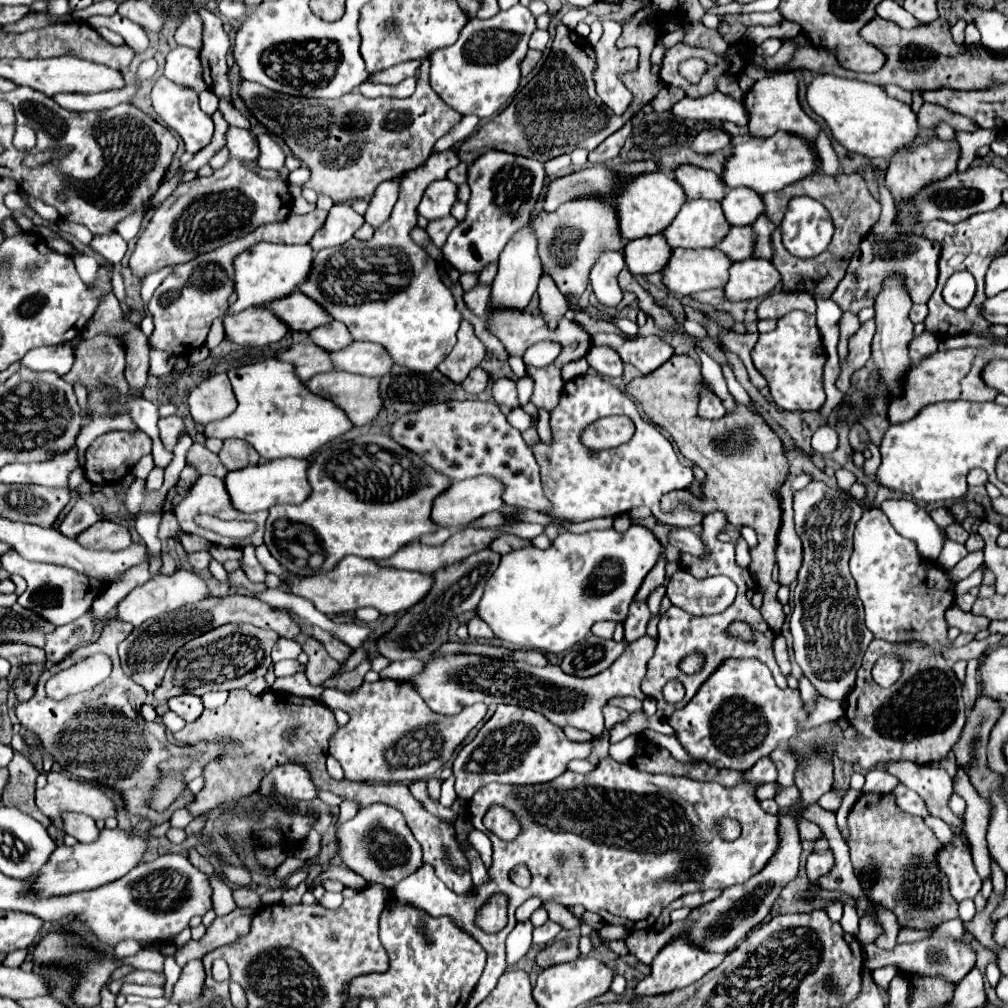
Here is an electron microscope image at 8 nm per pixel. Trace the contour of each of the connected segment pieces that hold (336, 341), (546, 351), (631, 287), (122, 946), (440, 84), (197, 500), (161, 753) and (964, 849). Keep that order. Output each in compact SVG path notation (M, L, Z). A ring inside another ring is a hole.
M332 321L330 325L324 325L324 327L318 327L316 331L310 333L310 339L324 347L326 351L340 351L344 347L348 347L354 339L348 331L348 327L340 321Z
M540 341L536 345L532 345L526 355L524 355L524 363L526 365L538 365L544 367L548 363L552 363L556 359L556 355L560 353L560 345L552 343L552 341Z
M618 275L618 283L620 283L620 289L622 291L632 291L632 293L636 293L638 299L642 299L646 295L642 291L642 287L632 279L632 275Z
M129 939L123 942L118 943L113 949L114 954L117 957L125 957L136 954L140 949L140 945L133 939Z
M514 5L490 19L470 19L454 45L428 55L432 89L460 115L490 119L498 113L520 85L520 63L528 51L528 39L536 29L536 19L524 5Z
M202 475L202 477L192 485L192 491L190 491L188 499L184 499L184 503L180 503L180 507L176 509L176 517L180 519L182 529L184 529L186 533L200 535L200 537L204 537L204 539L208 539L208 541L212 541L212 543L224 545L224 547L246 547L250 541L252 541L252 545L260 545L260 543L262 543L262 533L264 533L264 523L266 523L268 511L260 511L260 513L254 513L254 515L246 515L246 513L234 509L234 507L232 507L232 501L230 501L230 495L228 495L228 491L226 491L226 487L224 487L224 479L218 479L218 477L214 477L214 475ZM198 513L208 513L208 515L214 515L214 517L220 517L220 519L254 521L254 523L258 525L258 531L256 531L250 539L228 539L228 537L220 537L220 535L216 535L216 533L212 533L212 531L206 531L206 529L202 529L202 527L198 527L198 525L194 523L194 515L198 515Z
M118 615L110 617L102 627L102 635L94 643L78 647L64 661L52 665L40 675L34 697L16 707L16 717L20 719L22 727L32 733L54 757L54 761L58 761L72 777L110 785L122 791L128 811L154 817L156 811L148 807L148 799L154 785L160 781L158 765L172 757L172 743L166 739L164 725L154 721L148 723L140 715L136 717L136 711L146 699L146 691L124 675L116 653L118 643L124 641L132 629L134 627L124 623ZM94 653L106 653L112 659L112 673L106 681L90 691L66 697L62 701L54 701L46 695L44 685L54 673L68 669L68 665L74 661L82 661Z
M954 833L952 841L938 851L936 863L948 877L950 893L958 903L964 899L974 899L980 893L982 881L972 867L970 845L966 845L966 841L958 833Z

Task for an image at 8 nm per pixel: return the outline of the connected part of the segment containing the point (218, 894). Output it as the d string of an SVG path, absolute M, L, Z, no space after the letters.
M212 877L210 883L214 887L214 897L212 897L214 899L214 911L216 911L216 915L226 915L228 911L232 911L232 907L236 907L236 903L232 899L232 889L216 877Z

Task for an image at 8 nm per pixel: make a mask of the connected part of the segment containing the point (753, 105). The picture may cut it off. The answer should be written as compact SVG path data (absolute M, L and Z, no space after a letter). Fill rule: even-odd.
M794 71L756 81L752 89L744 95L744 107L748 111L748 131L752 137L766 139L772 137L776 129L784 129L784 131L792 131L794 135L804 135L804 139L814 143L820 131L820 125L804 113L798 101L798 77L794 75Z

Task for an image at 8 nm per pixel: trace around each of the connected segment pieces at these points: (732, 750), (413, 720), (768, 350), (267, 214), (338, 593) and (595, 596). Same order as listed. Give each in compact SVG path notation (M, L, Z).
M724 659L724 663L702 683L692 701L676 711L668 723L674 727L684 749L698 761L724 769L748 771L758 759L770 755L796 733L840 717L844 717L842 701L818 695L814 711L808 713L798 689L776 687L768 667L758 659Z
M378 679L374 683L364 681L352 693L326 689L322 701L338 701L338 709L350 715L350 723L330 737L330 753L340 761L346 779L366 783L410 783L436 777L454 749L486 715L484 703L466 707L454 717L436 715L412 683L392 679Z
M790 311L778 321L776 331L760 335L752 349L752 361L760 375L766 377L772 399L788 411L816 411L826 395L822 389L822 367L826 351L816 327L816 317L804 311Z
M230 127L228 129L228 151L230 151L230 159L226 161L224 167L216 169L210 177L196 177L194 181L182 183L166 201L160 203L160 207L156 209L148 227L138 237L136 249L128 261L128 267L136 279L144 279L148 273L154 273L162 267L172 267L172 265L192 261L200 253L208 253L212 249L218 249L218 247L254 231L256 227L260 227L264 223L278 223L290 215L292 195L288 189L288 181L286 181L288 169L284 167L282 171L278 171L280 173L278 179L264 179L252 167L248 167L244 163L244 161L256 161L260 155L256 135L246 129Z
M344 557L342 563L336 565L336 571L330 571L328 575L312 575L312 577L296 577L290 575L288 583L282 583L282 587L294 595L302 595L314 603L318 611L324 615L342 615L342 613L354 613L360 607L374 607L382 615L388 613L404 613L416 603L420 603L432 589L434 575L432 573L420 573L420 571L404 571L394 567L380 567L372 559L364 557Z
M630 525L626 533L614 529L586 531L586 533L562 533L554 539L550 549L522 547L502 555L502 561L484 587L484 595L476 607L476 615L488 623L496 637L516 649L540 649L548 653L562 653L574 643L582 641L590 627L598 621L624 621L628 605L640 589L646 573L656 565L664 553L656 537L642 525Z

